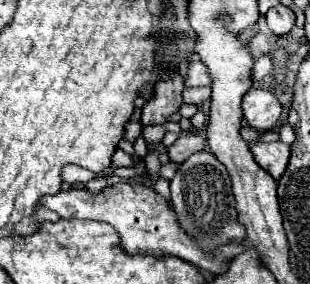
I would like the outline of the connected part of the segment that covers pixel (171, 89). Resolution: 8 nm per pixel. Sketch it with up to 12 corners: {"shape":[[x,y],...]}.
{"shape":[[174,74],[154,86],[142,108],[144,124],[166,124],[182,106],[184,80]]}

